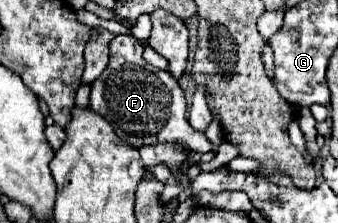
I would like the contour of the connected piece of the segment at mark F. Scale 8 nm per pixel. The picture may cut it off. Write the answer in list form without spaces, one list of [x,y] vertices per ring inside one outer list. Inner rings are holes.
[[[114,36],[110,42],[110,64],[90,86],[90,108],[106,118],[118,138],[134,148],[158,142],[182,142],[196,152],[212,150],[212,144],[202,132],[190,128],[186,120],[186,98],[176,78],[150,66],[144,58],[144,44],[132,36]]]

